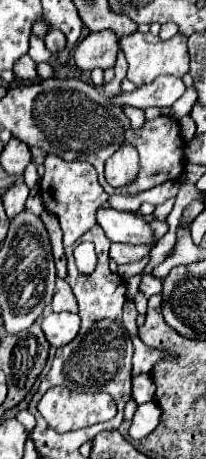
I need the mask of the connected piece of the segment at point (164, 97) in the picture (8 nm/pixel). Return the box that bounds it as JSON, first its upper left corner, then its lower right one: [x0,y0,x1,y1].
[110,75,186,107]

